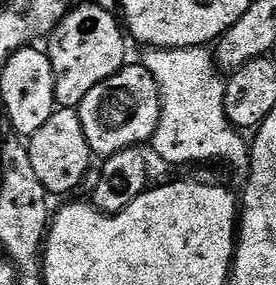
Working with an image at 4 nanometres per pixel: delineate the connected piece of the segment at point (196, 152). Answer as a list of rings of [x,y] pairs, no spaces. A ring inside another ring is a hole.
[[[208,47],[191,48],[147,48],[141,57],[143,67],[149,70],[158,88],[158,98],[161,102],[161,116],[157,128],[149,141],[150,148],[167,164],[181,166],[209,160],[229,162],[237,170],[239,179],[246,179],[251,170],[250,143],[238,129],[229,122],[225,114],[224,90],[226,83],[215,63],[214,53]]]

